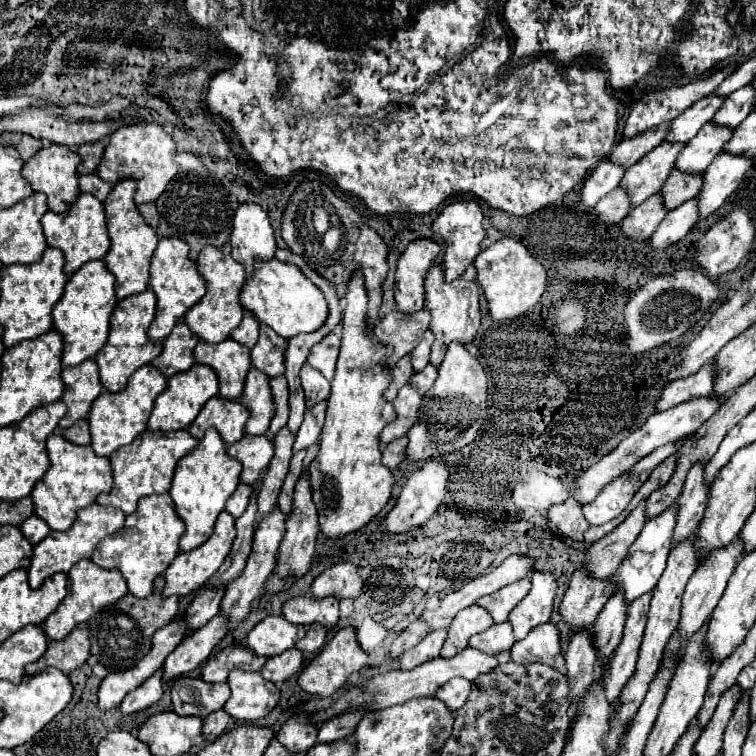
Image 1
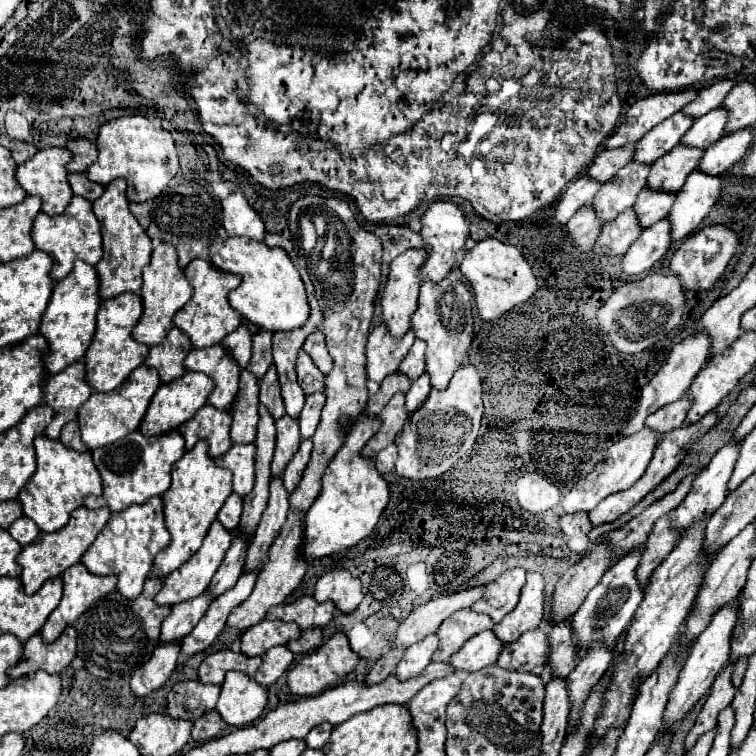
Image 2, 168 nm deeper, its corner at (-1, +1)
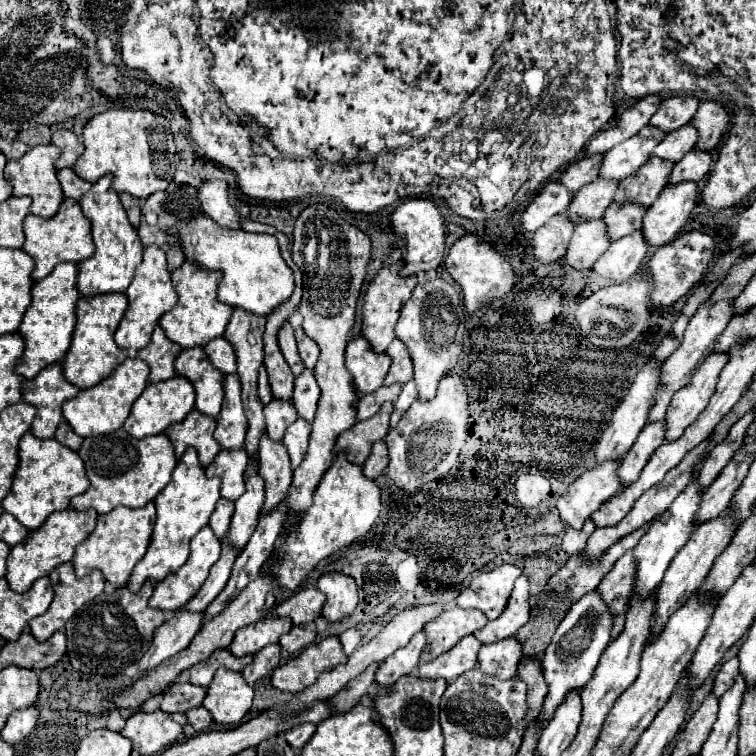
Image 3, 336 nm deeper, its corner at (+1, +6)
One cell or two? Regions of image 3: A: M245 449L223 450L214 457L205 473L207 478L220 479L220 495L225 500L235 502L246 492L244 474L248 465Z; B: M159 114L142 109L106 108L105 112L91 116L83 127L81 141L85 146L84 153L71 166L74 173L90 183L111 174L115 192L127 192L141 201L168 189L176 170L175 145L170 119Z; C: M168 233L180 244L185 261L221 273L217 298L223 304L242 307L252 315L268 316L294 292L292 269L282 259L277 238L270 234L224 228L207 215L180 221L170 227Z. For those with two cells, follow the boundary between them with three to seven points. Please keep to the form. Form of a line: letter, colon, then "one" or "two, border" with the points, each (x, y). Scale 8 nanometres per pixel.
A: one
B: one
C: one

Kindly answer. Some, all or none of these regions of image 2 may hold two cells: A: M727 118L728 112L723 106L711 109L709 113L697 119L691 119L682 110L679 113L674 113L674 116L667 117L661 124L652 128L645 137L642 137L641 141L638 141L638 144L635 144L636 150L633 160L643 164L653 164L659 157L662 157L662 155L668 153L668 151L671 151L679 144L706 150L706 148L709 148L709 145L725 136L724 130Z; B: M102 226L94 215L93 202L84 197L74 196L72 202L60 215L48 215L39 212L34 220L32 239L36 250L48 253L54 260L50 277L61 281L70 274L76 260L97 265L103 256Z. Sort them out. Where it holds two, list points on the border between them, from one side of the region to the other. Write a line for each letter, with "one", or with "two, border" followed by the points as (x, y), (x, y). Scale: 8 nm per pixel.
A: two, border (694, 119), (681, 136), (681, 143)
B: one

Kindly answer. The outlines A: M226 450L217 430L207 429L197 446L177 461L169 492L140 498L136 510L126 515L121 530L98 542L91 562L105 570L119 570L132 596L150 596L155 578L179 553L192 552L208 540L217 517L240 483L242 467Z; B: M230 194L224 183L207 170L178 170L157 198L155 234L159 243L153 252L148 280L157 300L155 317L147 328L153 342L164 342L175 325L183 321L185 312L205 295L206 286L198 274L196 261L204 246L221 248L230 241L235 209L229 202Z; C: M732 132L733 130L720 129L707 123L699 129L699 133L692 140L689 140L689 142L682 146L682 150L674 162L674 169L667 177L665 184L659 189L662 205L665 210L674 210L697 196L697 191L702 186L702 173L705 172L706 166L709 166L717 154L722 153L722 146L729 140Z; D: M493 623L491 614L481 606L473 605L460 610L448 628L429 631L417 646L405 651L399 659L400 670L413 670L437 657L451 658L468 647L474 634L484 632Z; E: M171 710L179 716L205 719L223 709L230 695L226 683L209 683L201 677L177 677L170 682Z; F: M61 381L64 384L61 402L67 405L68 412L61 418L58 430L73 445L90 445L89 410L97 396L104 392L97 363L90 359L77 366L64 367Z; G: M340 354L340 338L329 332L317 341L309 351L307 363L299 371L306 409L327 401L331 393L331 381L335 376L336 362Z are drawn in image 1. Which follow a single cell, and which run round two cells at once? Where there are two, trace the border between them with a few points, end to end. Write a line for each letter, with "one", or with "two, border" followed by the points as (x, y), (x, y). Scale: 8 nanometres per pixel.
A: two, border (168, 493), (175, 514), (184, 525), (184, 532), (179, 538), (180, 552)
B: two, border (159, 239), (166, 236), (178, 237), (188, 246), (187, 256), (195, 262)
C: two, border (674, 169), (691, 175), (701, 174)
D: two, border (446, 628), (445, 638), (438, 653), (439, 656)
E: one
F: two, border (87, 419), (77, 419), (71, 425), (59, 430)
G: two, border (307, 363), (319, 371), (330, 381)

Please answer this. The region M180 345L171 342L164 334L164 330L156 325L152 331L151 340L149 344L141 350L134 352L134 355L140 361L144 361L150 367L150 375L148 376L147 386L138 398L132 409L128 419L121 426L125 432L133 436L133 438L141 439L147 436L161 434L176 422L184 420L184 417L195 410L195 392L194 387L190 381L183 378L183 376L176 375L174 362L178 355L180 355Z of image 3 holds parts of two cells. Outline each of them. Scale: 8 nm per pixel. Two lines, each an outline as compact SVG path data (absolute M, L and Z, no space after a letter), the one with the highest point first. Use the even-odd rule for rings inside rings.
M156 325L156 328L152 331L149 344L134 352L134 355L150 367L147 383L155 383L177 376L174 362L177 356L180 355L180 351L182 351L180 345L168 340L164 330Z
M177 375L162 382L147 383L142 394L138 396L136 402L132 405L128 419L121 427L136 439L161 434L170 424L184 420L189 412L195 410L194 403L194 387L183 376Z

